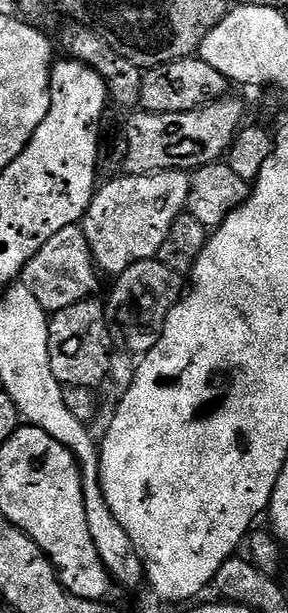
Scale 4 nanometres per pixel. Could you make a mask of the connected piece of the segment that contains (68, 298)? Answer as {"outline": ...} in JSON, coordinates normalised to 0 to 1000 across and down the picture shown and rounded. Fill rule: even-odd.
{"outline":[[[260,367],[219,372],[219,378],[191,378],[191,385],[177,385],[122,418],[108,418],[69,458],[108,470],[142,501],[188,514],[219,502],[247,502],[247,496],[319,488],[333,481],[323,478],[337,473],[337,447],[344,436],[323,424],[323,406],[309,403],[295,377],[278,367]]]}

